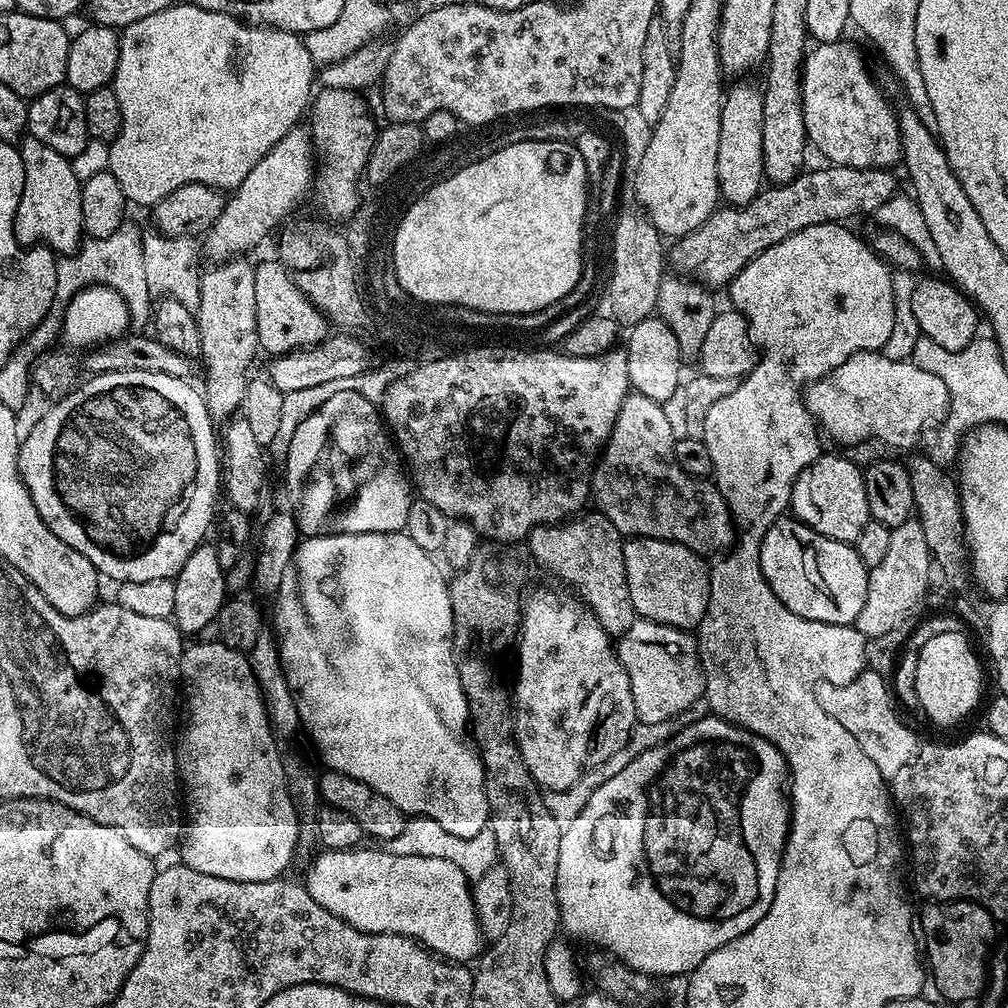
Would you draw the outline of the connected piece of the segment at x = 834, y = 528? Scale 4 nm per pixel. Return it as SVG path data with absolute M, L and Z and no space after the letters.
M822 454L798 478L792 487L790 512L795 519L810 526L818 534L831 540L855 545L862 526L870 519L866 502L866 482L861 465L848 459L847 455Z

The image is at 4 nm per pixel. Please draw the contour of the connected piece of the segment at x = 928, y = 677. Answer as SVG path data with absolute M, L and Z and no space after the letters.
M965 633L937 635L917 654L915 685L918 686L919 711L925 712L936 724L956 724L966 719L980 704L980 695L984 692L984 672L967 638Z

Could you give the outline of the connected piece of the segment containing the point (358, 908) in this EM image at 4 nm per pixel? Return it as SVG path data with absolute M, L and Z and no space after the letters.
M385 849L324 850L311 864L304 885L314 902L359 932L394 933L420 943L435 955L456 964L469 963L480 950L482 937L477 926L471 885L462 870L444 858L394 855Z

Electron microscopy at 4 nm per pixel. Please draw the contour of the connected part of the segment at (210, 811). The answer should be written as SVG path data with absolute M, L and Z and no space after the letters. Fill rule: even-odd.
M189 643L180 656L180 680L182 700L188 703L188 713L184 716L184 729L181 732L179 729L174 744L176 770L184 774L187 768L197 768L204 780L188 780L182 784L182 792L186 797L186 816L192 819L192 828L183 825L182 838L188 844L181 839L178 845L179 859L186 866L198 870L198 874L210 874L214 878L228 879L228 872L236 872L234 882L281 879L287 873L284 871L292 855L298 852L300 813L288 793L278 746L272 737L264 699L250 670L247 655L241 649L222 643ZM228 860L236 860L236 868L232 868ZM244 868L248 868L248 876L240 876Z

